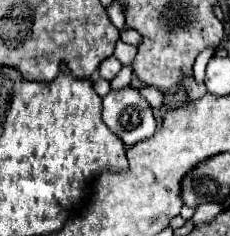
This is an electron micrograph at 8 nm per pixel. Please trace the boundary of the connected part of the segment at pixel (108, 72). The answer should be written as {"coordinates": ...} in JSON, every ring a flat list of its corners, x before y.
{"coordinates":[[110,56,110,58,106,58,106,60,100,64,100,68,98,68,98,74,100,74,100,78,112,80,112,78,118,74,118,70,120,70,120,68,122,68,120,60,116,60,114,56]]}

